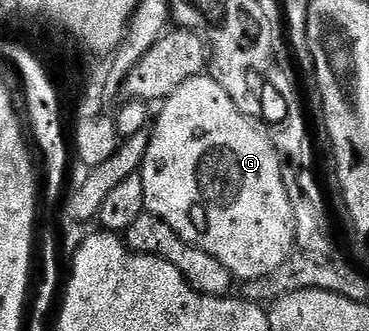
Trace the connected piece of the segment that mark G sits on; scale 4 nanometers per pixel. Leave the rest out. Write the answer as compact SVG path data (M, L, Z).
M205 73L197 75L194 79L183 81L183 85L179 85L179 89L175 89L175 93L171 93L169 98L160 104L160 107L161 112L159 112L158 115L156 112L155 122L152 124L151 130L149 131L147 153L143 157L141 170L139 172L141 180L143 181L145 211L148 212L148 214L159 217L163 221L167 221L167 225L171 225L171 229L175 229L175 233L179 233L179 237L183 237L183 241L187 241L191 245L195 245L199 249L211 253L211 257L215 257L221 261L230 273L233 274L234 280L248 281L251 279L258 279L267 273L277 271L278 268L285 263L285 260L294 254L295 244L293 242L291 201L287 201L287 189L283 189L281 162L277 159L277 154L271 145L268 134L266 134L254 120L247 118L246 115L238 109L235 105L235 101L231 101L231 97L227 97L223 85L219 85L212 77Z

